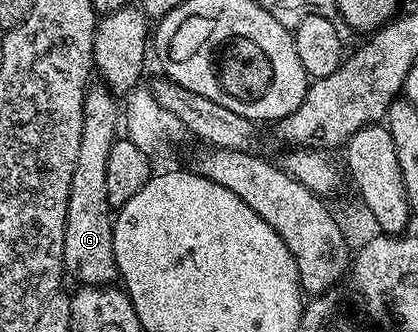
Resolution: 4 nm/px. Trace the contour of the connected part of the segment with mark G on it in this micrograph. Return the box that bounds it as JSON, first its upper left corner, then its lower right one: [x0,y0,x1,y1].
[63,85,120,287]

